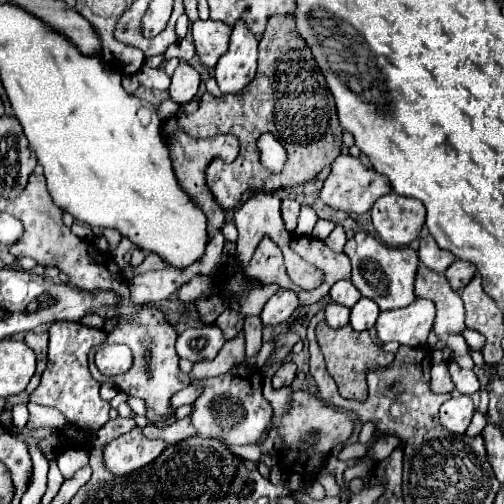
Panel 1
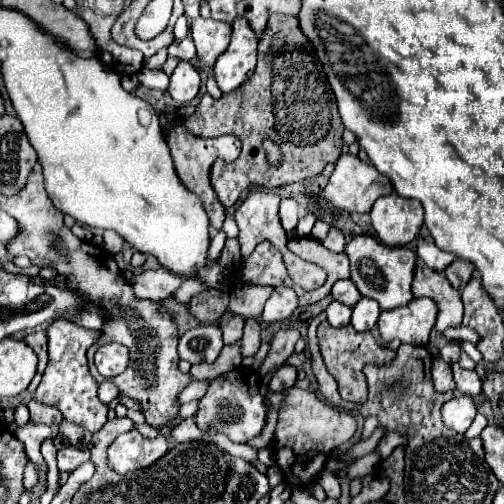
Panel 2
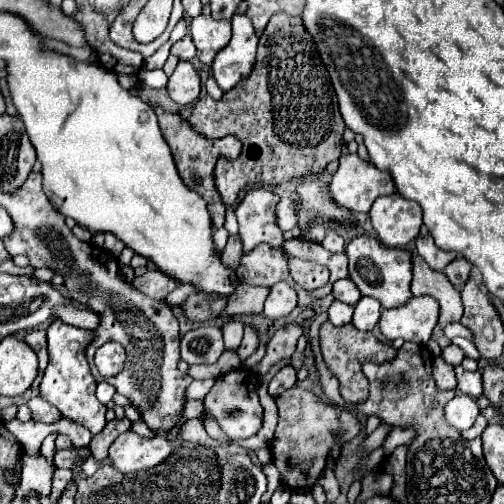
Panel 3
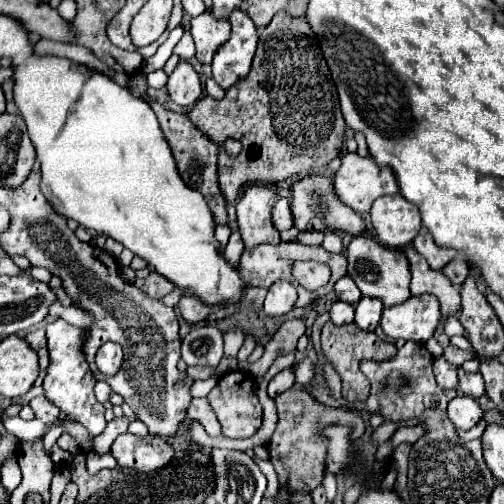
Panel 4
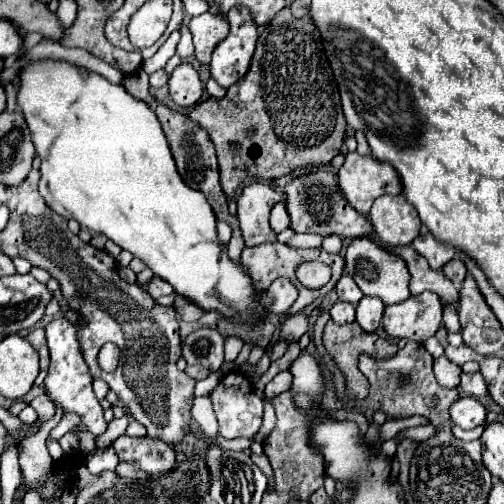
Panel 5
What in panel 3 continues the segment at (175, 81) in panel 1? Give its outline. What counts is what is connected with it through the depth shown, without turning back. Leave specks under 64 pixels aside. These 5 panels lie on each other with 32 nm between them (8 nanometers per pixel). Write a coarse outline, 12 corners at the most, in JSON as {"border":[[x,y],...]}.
{"border":[[180,60],[166,88],[180,106],[200,96],[200,76]]}

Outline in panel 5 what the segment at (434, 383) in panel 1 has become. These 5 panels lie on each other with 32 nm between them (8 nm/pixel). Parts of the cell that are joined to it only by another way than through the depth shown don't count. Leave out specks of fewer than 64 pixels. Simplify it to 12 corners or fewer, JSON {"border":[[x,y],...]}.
{"border":[[446,356],[434,360],[440,386],[458,388],[462,368]]}

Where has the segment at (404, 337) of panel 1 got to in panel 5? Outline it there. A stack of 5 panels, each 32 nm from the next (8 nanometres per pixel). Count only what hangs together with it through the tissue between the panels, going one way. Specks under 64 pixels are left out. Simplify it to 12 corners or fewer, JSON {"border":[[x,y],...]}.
{"border":[[434,292],[386,306],[388,336],[426,342],[442,322]]}

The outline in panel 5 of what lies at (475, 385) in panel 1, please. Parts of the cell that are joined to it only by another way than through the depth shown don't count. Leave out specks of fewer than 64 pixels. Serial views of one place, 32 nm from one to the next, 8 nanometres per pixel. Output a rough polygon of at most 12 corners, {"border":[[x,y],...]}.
{"border":[[462,374],[460,390],[466,396],[488,394],[484,376]]}

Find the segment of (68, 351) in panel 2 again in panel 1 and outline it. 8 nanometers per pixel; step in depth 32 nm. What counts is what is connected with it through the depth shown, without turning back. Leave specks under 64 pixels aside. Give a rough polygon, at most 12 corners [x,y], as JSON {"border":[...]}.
{"border":[[78,322],[48,330],[48,366],[30,402],[96,432],[110,404],[88,372],[106,332]]}

